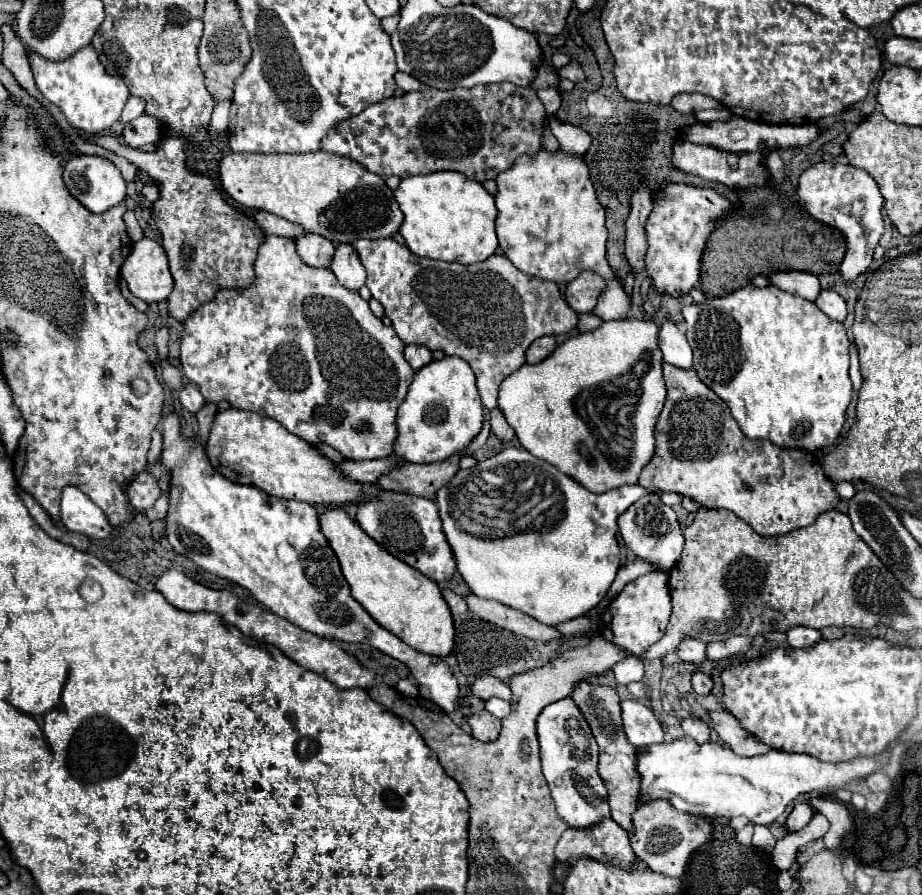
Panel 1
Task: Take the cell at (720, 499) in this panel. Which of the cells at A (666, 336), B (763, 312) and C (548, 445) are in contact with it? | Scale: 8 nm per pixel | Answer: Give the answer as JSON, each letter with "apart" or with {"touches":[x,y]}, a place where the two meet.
{"A":{"touches":[676,366]},"B":{"touches":[737,422]},"C":{"touches":[656,423]}}

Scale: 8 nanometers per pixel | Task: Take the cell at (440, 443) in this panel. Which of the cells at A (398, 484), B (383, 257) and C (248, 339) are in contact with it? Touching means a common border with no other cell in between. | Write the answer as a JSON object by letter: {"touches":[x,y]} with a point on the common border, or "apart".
{"A":{"touches":[433,462]},"B":{"touches":[475,376]},"C":{"touches":[397,411]}}

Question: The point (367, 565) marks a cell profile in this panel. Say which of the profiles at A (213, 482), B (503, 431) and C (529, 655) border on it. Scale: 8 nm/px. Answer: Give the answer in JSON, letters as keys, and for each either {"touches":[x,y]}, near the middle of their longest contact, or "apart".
{"A":{"touches":[361,604]},"B":"apart","C":{"touches":[452,619]}}

